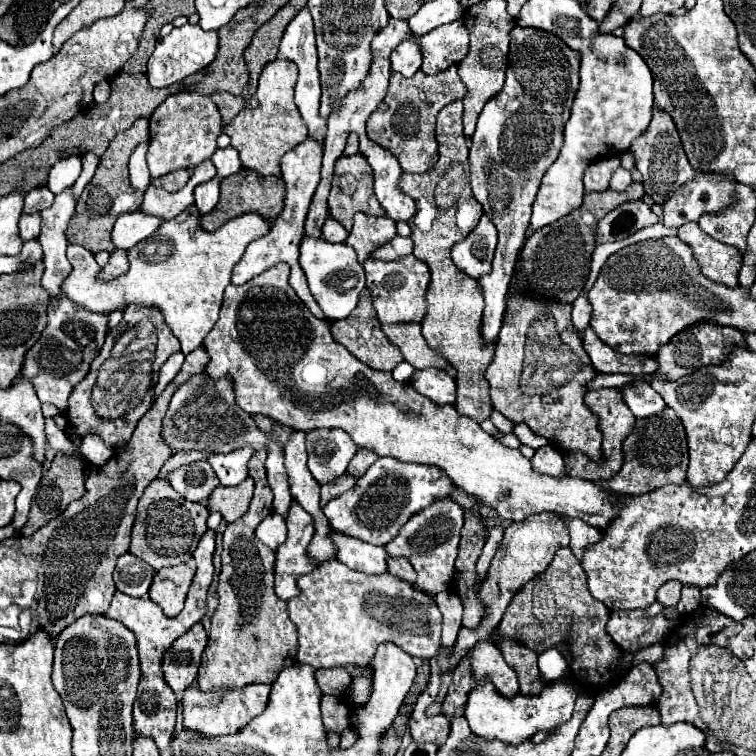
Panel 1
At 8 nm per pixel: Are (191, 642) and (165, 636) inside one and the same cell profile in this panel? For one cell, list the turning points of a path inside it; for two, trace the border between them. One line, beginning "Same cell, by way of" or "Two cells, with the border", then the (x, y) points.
Two cells, with the border (164, 677), (163, 662), (166, 658), (167, 652), (174, 646), (174, 643), (181, 636), (184, 636), (196, 623), (199, 623), (201, 621)

